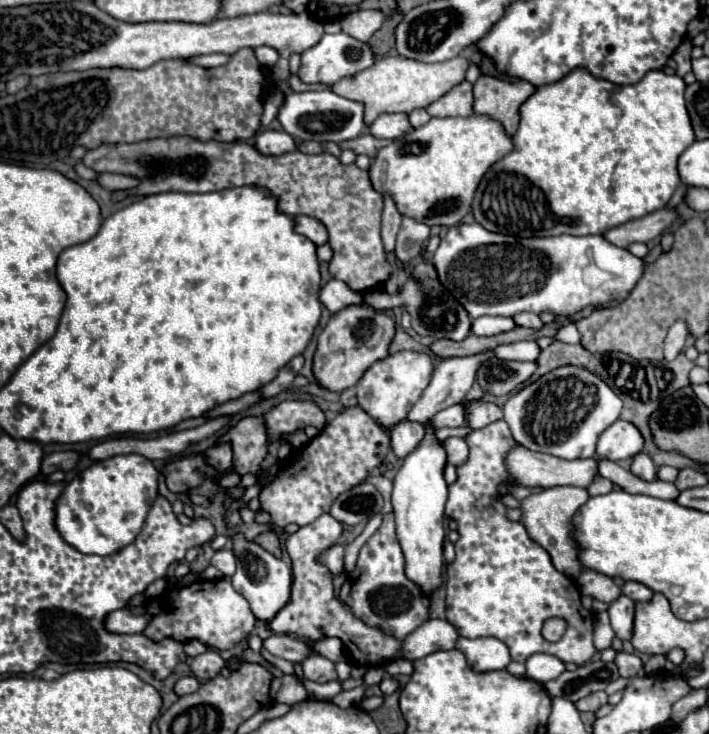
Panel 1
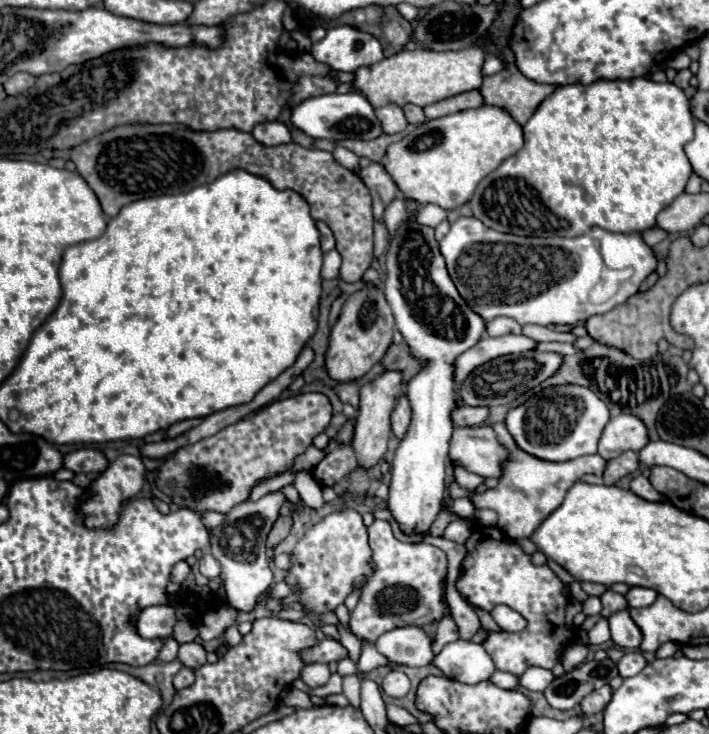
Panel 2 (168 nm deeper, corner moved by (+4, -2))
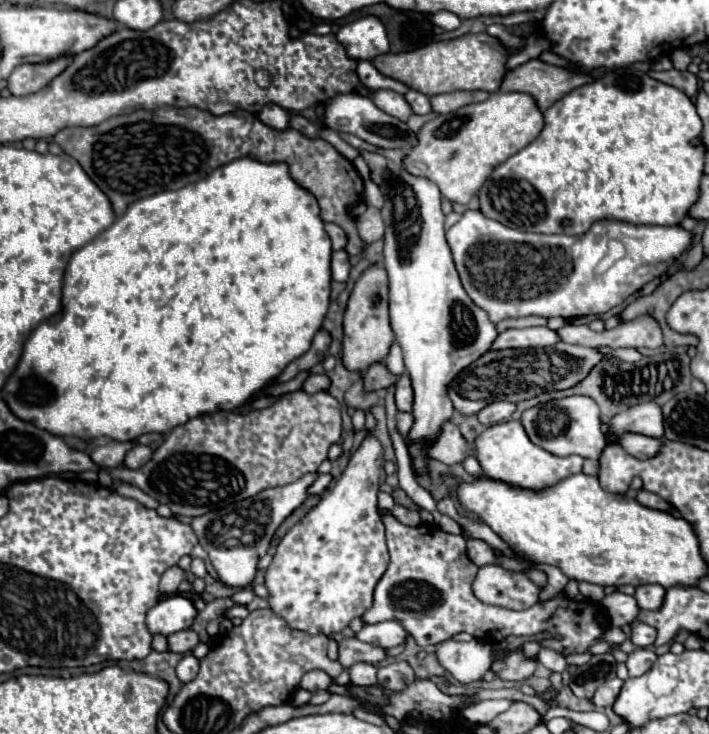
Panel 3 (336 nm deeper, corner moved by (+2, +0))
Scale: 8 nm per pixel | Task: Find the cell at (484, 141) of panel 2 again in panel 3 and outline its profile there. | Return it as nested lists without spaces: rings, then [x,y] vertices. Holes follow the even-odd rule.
[[[494,92],[480,104],[468,104],[452,114],[438,114],[420,128],[418,146],[408,152],[404,168],[414,176],[430,178],[444,198],[468,204],[492,170],[520,152],[544,128],[544,116],[536,100],[526,92]]]

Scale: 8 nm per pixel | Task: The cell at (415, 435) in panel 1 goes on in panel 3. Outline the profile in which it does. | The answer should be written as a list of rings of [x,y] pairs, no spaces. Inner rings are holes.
[[[404,372],[396,382],[396,406],[398,410],[412,410],[412,402],[414,402],[412,382],[410,382],[410,376]]]

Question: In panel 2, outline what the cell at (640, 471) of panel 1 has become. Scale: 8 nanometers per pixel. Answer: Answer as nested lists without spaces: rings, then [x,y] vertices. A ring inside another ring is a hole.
[[[638,474],[638,476],[632,478],[630,490],[632,490],[634,494],[638,494],[640,498],[650,500],[650,502],[660,502],[660,500],[664,500],[664,496],[662,496],[660,492],[656,492],[654,486],[650,484],[650,480],[648,480],[646,476],[642,476],[642,474]]]

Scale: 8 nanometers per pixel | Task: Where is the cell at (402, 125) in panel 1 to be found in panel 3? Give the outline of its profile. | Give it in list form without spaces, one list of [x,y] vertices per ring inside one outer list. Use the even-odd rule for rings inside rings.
[[[374,90],[372,94],[372,102],[386,114],[394,116],[394,118],[402,118],[402,122],[406,122],[412,114],[410,104],[406,102],[406,98],[394,90]]]

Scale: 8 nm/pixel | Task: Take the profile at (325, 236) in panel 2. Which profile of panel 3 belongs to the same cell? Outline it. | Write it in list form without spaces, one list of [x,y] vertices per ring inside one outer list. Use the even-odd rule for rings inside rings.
[[[326,224],[324,228],[326,228],[326,232],[328,232],[330,240],[332,240],[332,250],[344,250],[344,246],[348,242],[346,232],[338,224]]]

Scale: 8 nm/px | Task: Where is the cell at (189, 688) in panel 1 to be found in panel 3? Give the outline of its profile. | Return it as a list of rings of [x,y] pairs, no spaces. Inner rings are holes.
[[[186,654],[186,656],[178,662],[178,666],[176,666],[176,676],[178,676],[182,682],[190,682],[190,680],[196,678],[198,668],[200,668],[198,658],[196,658],[194,654]]]

